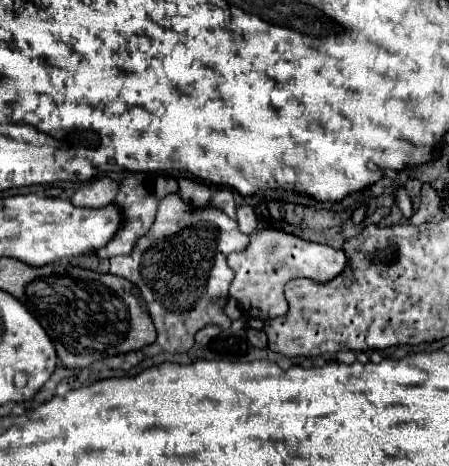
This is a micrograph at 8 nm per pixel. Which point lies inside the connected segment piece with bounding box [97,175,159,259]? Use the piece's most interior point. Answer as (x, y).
(139, 205)

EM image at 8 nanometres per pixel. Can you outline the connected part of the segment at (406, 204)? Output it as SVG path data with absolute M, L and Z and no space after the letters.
M399 187L399 189L397 189L395 201L397 201L397 205L399 205L399 209L403 211L403 215L405 215L405 217L411 217L411 215L413 215L413 207L411 207L411 197L407 195L407 189L405 189L405 187Z

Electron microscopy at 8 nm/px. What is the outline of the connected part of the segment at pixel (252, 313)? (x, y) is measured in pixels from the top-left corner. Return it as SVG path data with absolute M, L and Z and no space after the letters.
M263 227L251 233L247 249L241 253L231 253L227 261L237 273L230 285L229 297L241 305L245 315L259 319L273 319L287 313L287 301L283 295L283 287L287 281L295 277L309 277L325 283L339 275L339 271L343 271L343 267L347 265L347 257L341 249L305 241L277 227Z

